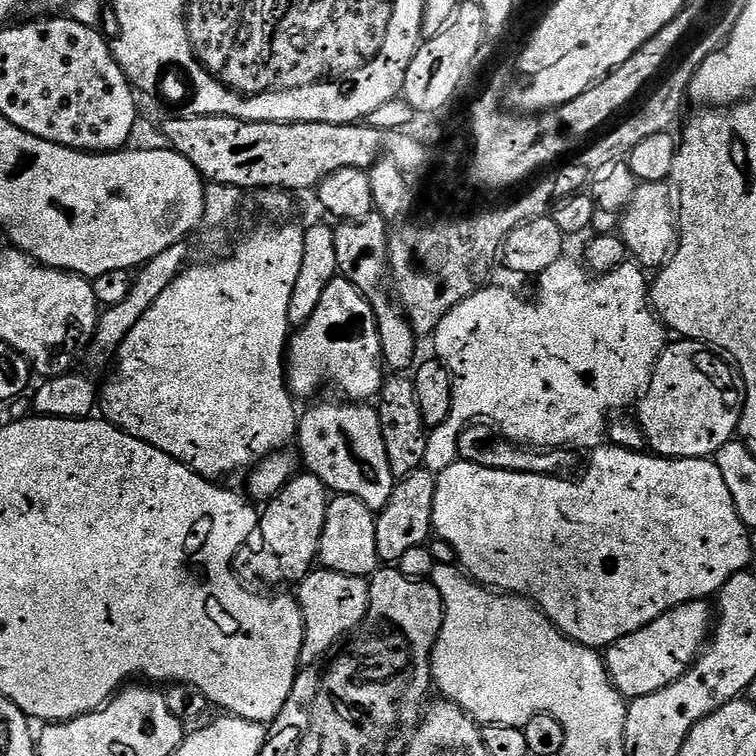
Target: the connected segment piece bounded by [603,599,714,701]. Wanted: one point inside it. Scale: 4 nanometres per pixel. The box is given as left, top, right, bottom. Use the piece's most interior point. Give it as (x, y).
(659, 653)

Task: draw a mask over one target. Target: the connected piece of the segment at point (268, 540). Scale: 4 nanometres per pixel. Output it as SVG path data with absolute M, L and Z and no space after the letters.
M293 476L277 496L263 505L259 526L238 550L234 567L240 583L253 590L280 590L283 584L299 585L313 571L320 555L329 499L328 487L318 477Z

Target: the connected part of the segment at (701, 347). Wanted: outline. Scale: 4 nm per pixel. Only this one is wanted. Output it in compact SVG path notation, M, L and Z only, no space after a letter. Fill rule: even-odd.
M680 338L675 342L665 347L650 382L638 401L640 428L644 432L647 447L655 455L678 460L712 458L719 448L726 446L726 442L737 435L740 416L744 412L744 378L719 351L713 350L703 340Z

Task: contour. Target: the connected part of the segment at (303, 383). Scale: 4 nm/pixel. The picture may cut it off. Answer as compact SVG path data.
M337 275L326 286L318 310L307 324L291 333L286 349L286 383L293 397L312 396L323 384L333 384L352 402L379 397L386 379L382 342L372 303L344 276Z

